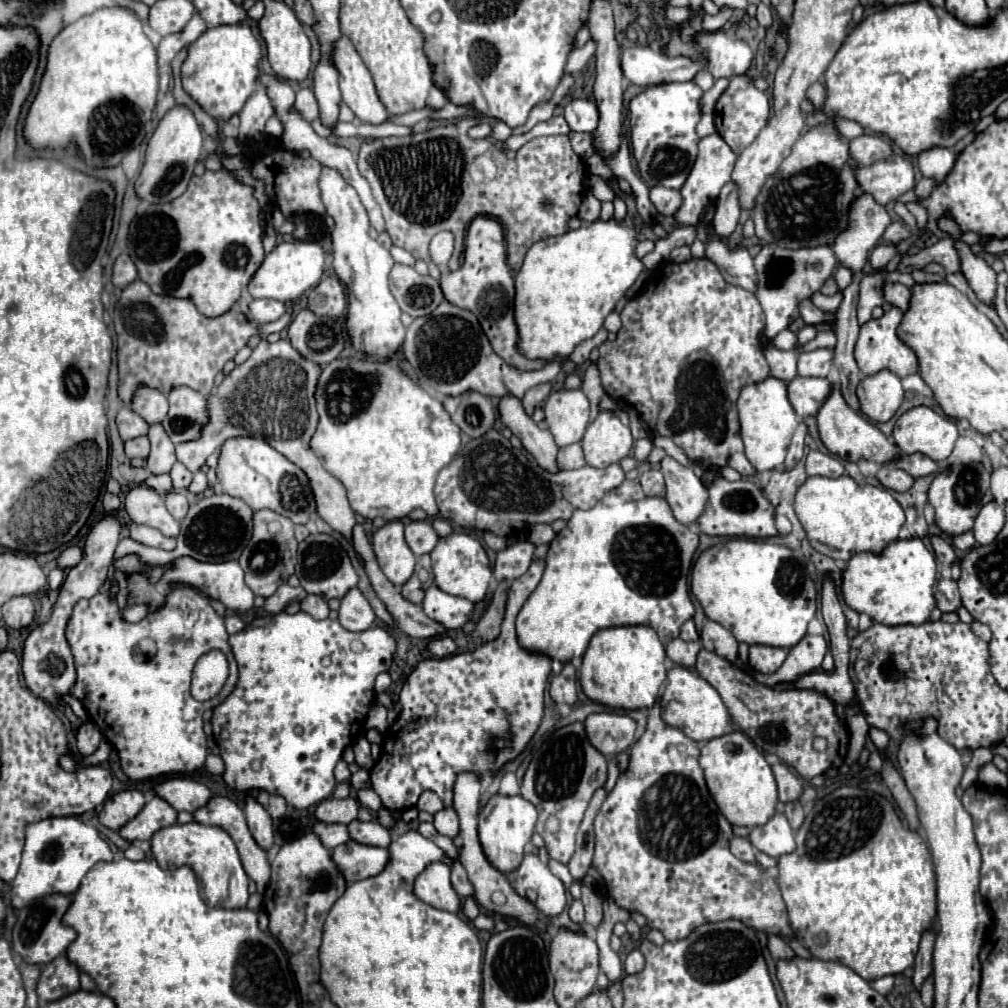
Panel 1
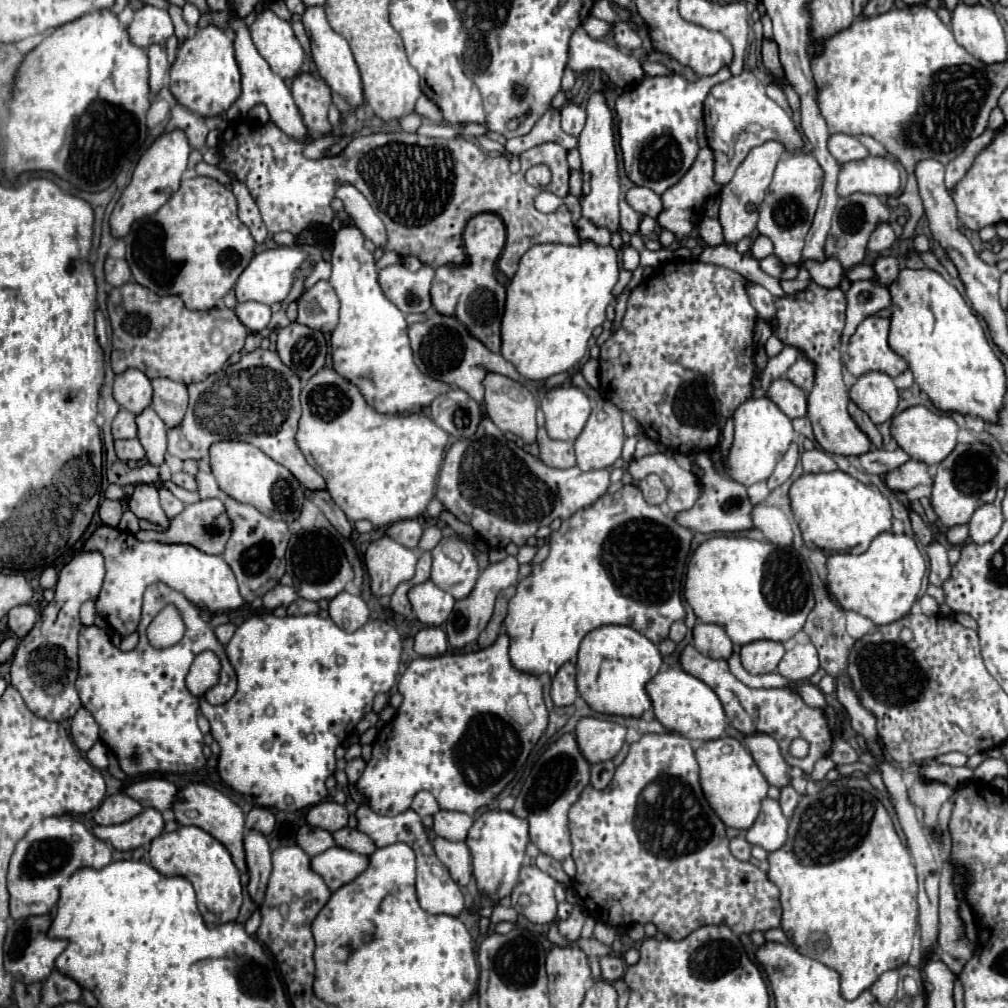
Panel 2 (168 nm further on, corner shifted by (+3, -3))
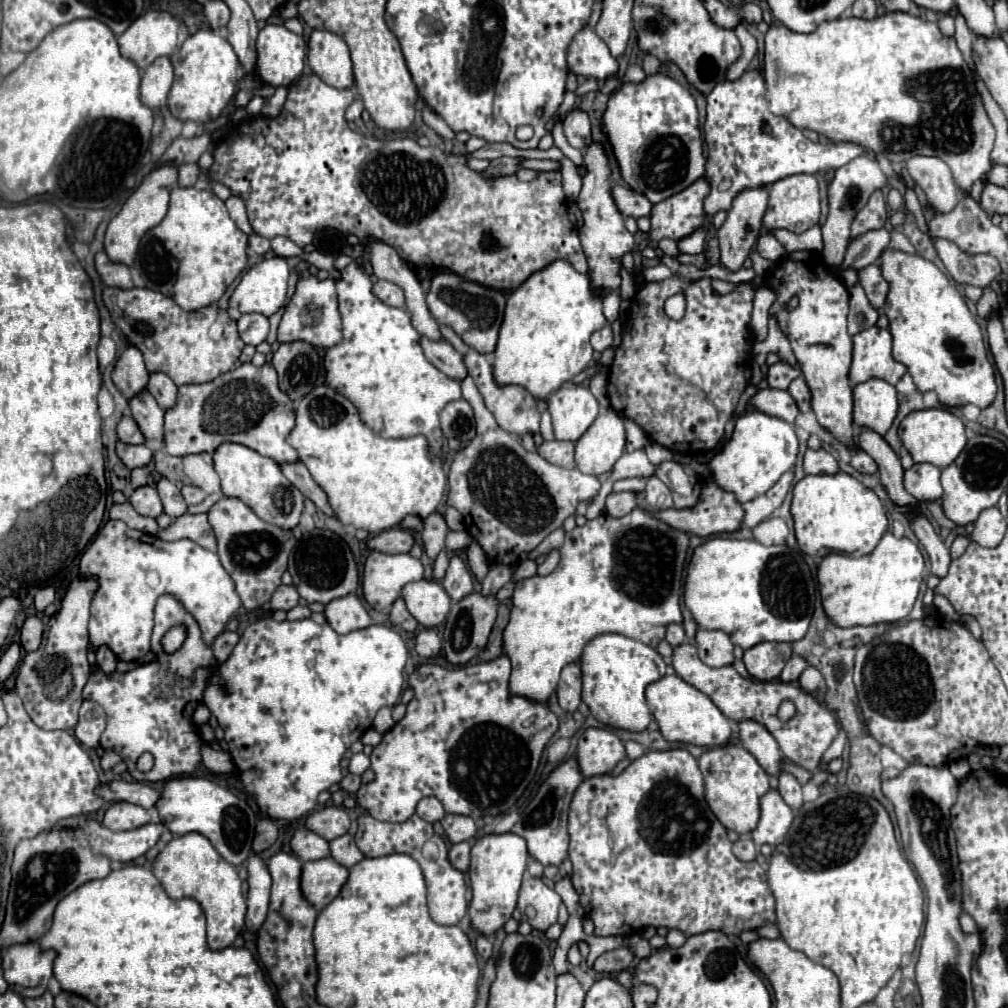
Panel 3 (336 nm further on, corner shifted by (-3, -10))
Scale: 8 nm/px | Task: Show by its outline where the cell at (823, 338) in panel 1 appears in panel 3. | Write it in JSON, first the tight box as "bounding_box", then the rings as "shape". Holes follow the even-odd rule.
{"bounding_box":[849,284,879,336],"shape":[[[857,284],[851,290],[851,310],[849,310],[849,334],[855,336],[871,326],[877,324],[879,320],[879,310],[869,302],[865,296],[865,290]]]}

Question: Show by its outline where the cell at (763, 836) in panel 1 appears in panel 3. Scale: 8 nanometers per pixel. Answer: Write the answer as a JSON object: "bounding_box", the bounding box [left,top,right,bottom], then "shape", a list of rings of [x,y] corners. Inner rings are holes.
{"bounding_box":[751,790,793,848],"shape":[[[769,790],[761,798],[761,818],[757,828],[751,832],[753,842],[757,846],[769,844],[775,848],[785,842],[791,824],[793,824],[793,810],[781,800],[779,792]]]}

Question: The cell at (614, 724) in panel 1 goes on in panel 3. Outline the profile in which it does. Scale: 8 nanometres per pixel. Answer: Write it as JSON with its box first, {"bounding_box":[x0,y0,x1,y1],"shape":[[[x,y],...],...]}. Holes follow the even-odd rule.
{"bounding_box":[577,728,625,776],"shape":[[[587,728],[579,738],[577,762],[583,776],[609,774],[625,758],[625,746],[617,734],[605,728]]]}

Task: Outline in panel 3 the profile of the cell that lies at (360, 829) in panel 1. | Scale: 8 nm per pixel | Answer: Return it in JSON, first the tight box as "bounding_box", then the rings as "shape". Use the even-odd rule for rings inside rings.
{"bounding_box":[329,834,365,868],"shape":[[[349,834],[331,840],[329,848],[331,848],[331,858],[337,860],[339,864],[345,864],[347,868],[351,868],[353,864],[357,864],[365,858],[363,852],[357,848],[353,836],[349,836]]]}

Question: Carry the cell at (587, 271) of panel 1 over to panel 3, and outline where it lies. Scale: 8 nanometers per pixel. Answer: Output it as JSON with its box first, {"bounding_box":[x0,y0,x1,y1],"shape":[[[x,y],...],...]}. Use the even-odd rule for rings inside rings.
{"bounding_box":[493,260,609,398],"shape":[[[555,260],[533,272],[507,298],[493,364],[497,382],[521,384],[535,398],[545,398],[559,390],[561,384],[583,372],[593,358],[589,338],[609,324],[601,304],[601,290],[593,290],[589,274],[577,272],[567,260]]]}

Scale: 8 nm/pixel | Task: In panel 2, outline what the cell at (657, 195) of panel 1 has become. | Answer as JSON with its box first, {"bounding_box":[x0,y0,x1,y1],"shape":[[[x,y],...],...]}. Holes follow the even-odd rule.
{"bounding_box":[625,187,661,217],"shape":[[[631,187],[627,193],[625,193],[625,201],[641,215],[649,215],[649,217],[657,217],[661,213],[661,197],[657,193],[653,193],[651,189],[647,187]]]}

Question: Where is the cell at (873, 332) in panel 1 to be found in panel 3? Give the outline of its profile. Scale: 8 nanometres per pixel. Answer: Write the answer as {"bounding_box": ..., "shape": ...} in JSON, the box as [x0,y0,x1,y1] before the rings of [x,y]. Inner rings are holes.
{"bounding_box":[849,326,907,386],"shape":[[[873,326],[853,336],[853,362],[849,372],[851,386],[869,378],[881,378],[897,384],[907,368],[891,356],[891,334],[885,328]]]}

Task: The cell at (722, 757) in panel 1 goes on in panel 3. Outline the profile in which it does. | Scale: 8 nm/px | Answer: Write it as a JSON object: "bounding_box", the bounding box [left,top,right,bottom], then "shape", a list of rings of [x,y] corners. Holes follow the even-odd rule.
{"bounding_box":[699,746,769,834],"shape":[[[719,746],[719,748],[711,748],[705,754],[701,754],[699,758],[699,768],[705,776],[705,800],[709,804],[709,808],[713,810],[713,814],[721,820],[721,824],[727,830],[735,830],[737,834],[747,834],[753,832],[753,828],[759,822],[759,800],[763,794],[769,792],[769,776],[765,774],[765,770],[759,766],[759,762],[743,748],[743,746]]]}

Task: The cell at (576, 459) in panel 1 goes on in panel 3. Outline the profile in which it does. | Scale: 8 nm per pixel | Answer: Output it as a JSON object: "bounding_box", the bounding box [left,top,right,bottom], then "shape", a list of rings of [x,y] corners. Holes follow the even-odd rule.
{"bounding_box":[539,440,575,468],"shape":[[[559,440],[543,442],[539,448],[539,454],[555,466],[561,466],[561,468],[575,466],[575,444],[573,442],[559,442]]]}

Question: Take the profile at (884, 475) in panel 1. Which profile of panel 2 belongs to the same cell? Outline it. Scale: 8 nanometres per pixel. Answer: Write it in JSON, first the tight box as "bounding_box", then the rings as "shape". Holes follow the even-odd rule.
{"bounding_box":[887,459,933,491],"shape":[[[909,459],[907,465],[901,465],[899,469],[887,473],[887,487],[893,491],[909,491],[917,485],[931,485],[931,483],[933,479],[927,471],[927,465],[915,459]]]}

